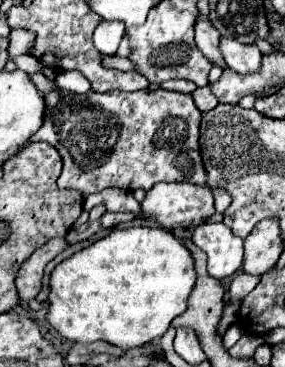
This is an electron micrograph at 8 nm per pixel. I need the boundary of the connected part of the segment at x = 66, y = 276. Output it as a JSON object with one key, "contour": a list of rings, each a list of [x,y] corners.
{"contour":[[[126,228],[112,230],[108,236],[82,248],[62,260],[50,274],[50,296],[46,322],[70,342],[110,342],[122,350],[150,344],[168,330],[172,320],[186,310],[186,298],[194,288],[196,272],[192,254],[168,230],[160,228]]]}

